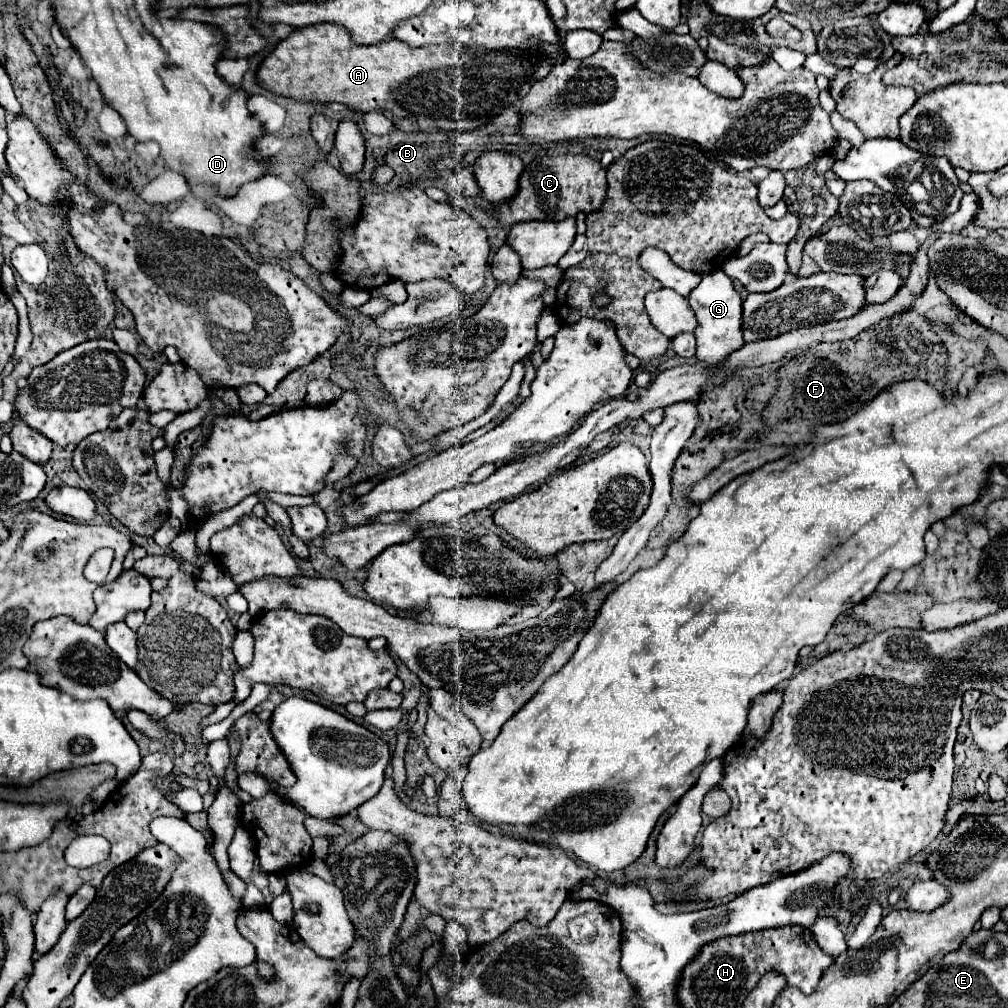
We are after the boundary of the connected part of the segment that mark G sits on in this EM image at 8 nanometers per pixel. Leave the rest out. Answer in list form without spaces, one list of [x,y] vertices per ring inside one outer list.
[[[719,269],[713,273],[705,273],[701,283],[691,291],[687,297],[689,305],[699,321],[695,329],[697,337],[697,353],[695,357],[707,365],[721,363],[731,351],[743,347],[743,333],[741,333],[741,297],[731,285],[731,279]]]

